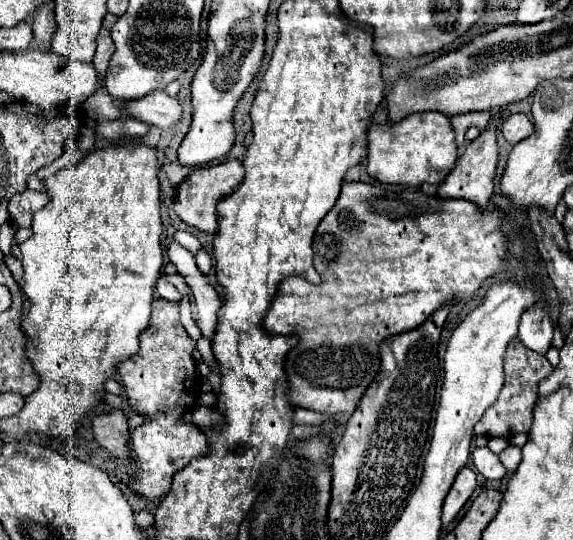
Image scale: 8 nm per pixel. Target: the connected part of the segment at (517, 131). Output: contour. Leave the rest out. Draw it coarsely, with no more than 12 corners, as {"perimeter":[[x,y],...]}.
{"perimeter":[[524,113],[502,123],[502,135],[512,145],[530,137],[534,125]]}

